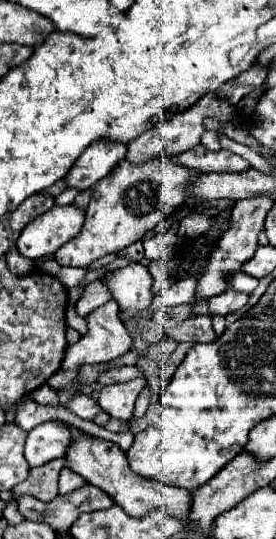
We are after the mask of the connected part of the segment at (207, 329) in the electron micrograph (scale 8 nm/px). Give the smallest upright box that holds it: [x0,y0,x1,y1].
[165,315,217,343]

